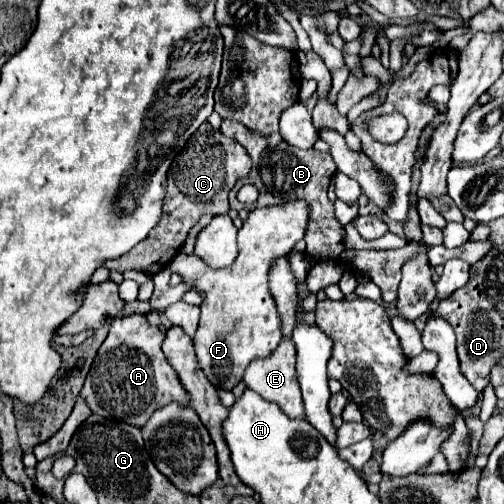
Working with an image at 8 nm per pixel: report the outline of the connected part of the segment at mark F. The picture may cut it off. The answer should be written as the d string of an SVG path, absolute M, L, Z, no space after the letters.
M288 200L284 204L254 208L238 230L240 254L232 266L212 270L202 260L196 260L196 256L182 252L168 264L172 272L178 272L184 280L194 284L194 290L206 292L206 300L200 306L200 326L192 342L202 372L216 388L232 390L254 358L270 356L280 344L280 316L268 288L268 268L274 258L286 256L294 244L304 238L308 216L310 210L306 200Z

